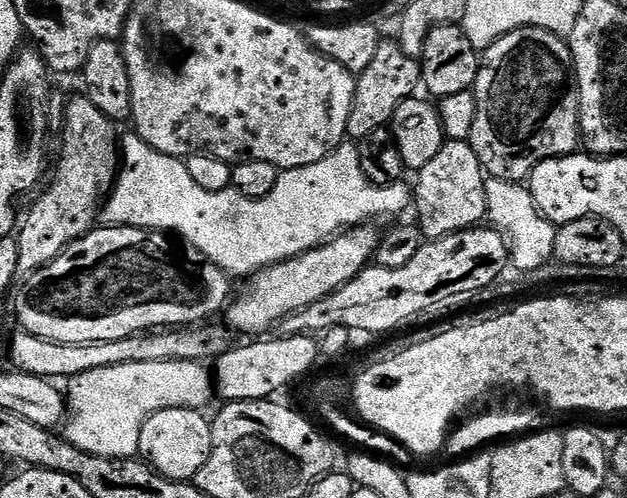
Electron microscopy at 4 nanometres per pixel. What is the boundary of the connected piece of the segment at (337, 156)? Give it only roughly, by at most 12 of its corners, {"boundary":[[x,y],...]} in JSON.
{"boundary":[[142,138],[103,218],[168,232],[226,274],[410,209],[360,149],[281,171],[271,196],[207,192]]}

